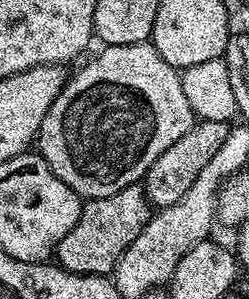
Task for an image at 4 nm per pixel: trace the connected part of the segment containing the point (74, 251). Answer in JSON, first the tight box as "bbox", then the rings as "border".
{"bbox":[56,186,152,276],"border":[[[141,186],[125,187],[112,197],[88,199],[83,202],[78,223],[68,229],[56,252],[57,266],[81,275],[109,276],[120,257],[140,237],[152,214],[150,199]]]}

